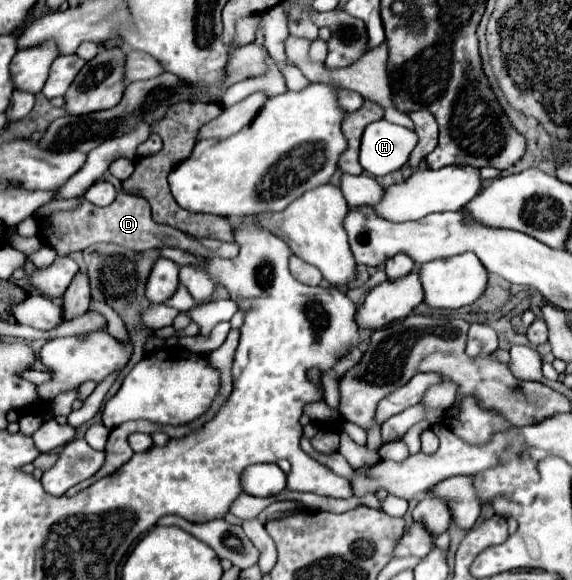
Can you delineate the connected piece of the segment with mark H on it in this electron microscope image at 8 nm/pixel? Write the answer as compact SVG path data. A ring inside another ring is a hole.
M388 120L372 122L362 136L360 164L372 176L386 176L408 162L416 142L414 130L390 124Z

